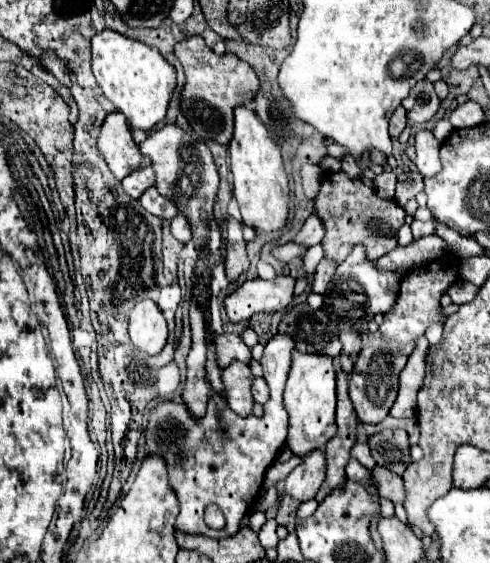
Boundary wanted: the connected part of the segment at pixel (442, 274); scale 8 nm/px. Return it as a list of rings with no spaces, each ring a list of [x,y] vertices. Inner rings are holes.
[[[446,252],[434,262],[428,262],[422,268],[414,268],[412,272],[404,274],[398,304],[384,314],[384,322],[380,324],[378,332],[366,332],[362,336],[362,350],[356,358],[356,364],[350,372],[350,400],[356,408],[360,422],[378,424],[382,422],[398,394],[398,376],[404,370],[408,356],[412,354],[416,340],[428,330],[430,324],[438,322],[444,324],[446,316],[440,306],[440,298],[444,292],[450,290],[454,282],[460,280],[458,274],[460,258],[452,252]]]

